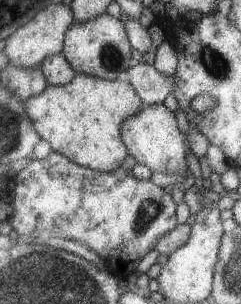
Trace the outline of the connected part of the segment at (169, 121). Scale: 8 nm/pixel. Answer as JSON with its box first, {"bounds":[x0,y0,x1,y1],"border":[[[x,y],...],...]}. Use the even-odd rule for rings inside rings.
{"bounds":[121,105,189,177],"border":[[[149,105],[140,113],[124,120],[121,126],[121,139],[134,162],[147,167],[152,173],[178,174],[185,177],[189,174],[185,165],[188,143],[183,141],[183,135],[177,129],[173,111],[167,111],[163,105]]]}

